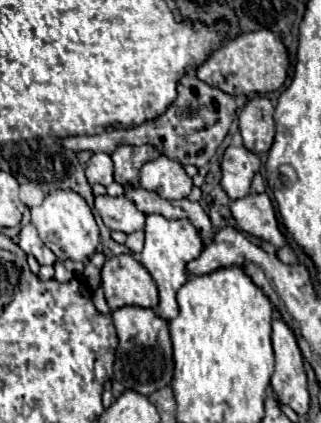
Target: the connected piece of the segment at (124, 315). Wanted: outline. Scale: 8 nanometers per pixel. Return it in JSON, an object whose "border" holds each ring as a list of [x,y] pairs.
{"border":[[[120,307],[112,311],[118,347],[114,353],[114,381],[120,381],[124,389],[150,395],[156,389],[170,385],[174,373],[172,341],[168,333],[168,321],[156,317],[150,307]]]}

